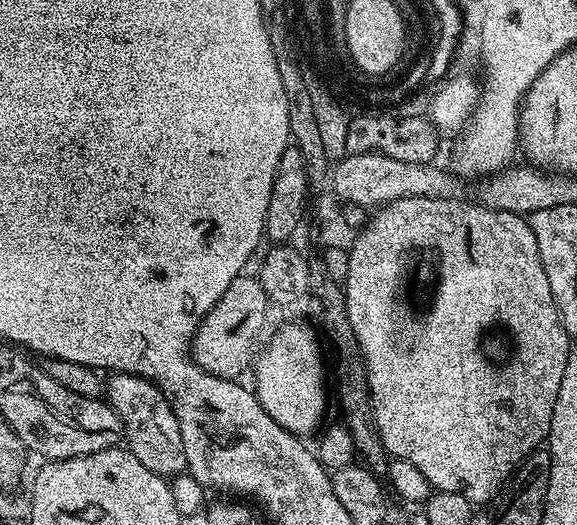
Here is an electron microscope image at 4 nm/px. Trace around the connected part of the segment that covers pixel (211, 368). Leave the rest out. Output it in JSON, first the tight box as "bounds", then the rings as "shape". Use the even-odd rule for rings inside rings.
{"bounds":[192,274,270,381],"shape":[[[242,274],[230,282],[226,294],[214,302],[214,306],[202,318],[192,340],[192,354],[197,366],[211,376],[239,381],[244,371],[249,371],[257,351],[256,339],[264,328],[264,319],[268,316],[270,301],[266,290],[255,275]]]}

